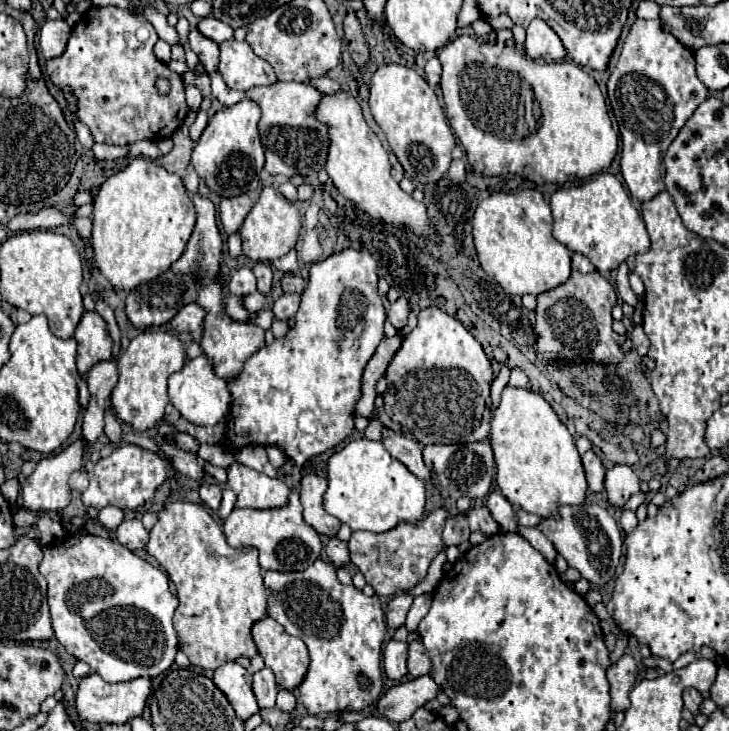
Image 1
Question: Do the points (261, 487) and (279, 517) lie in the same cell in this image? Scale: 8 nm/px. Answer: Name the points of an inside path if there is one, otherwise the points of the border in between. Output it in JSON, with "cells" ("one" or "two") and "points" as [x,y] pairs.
{"cells":"two","points":[[235,508],[272,509],[275,507],[282,507],[283,505],[286,505],[286,502],[288,501],[290,489]]}

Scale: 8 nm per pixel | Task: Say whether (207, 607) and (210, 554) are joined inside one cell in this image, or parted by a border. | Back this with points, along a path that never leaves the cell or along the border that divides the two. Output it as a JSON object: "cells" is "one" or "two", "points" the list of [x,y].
{"cells":"one","points":[[208,581]]}

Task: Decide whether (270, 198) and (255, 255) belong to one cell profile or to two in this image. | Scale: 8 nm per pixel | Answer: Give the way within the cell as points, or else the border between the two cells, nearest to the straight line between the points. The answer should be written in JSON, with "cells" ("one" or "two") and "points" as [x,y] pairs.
{"cells":"one","points":[[260,219]]}

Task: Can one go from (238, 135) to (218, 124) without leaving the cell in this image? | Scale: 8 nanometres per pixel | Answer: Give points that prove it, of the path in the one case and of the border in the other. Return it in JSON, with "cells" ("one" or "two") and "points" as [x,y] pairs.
{"cells":"one","points":[[229,125]]}

